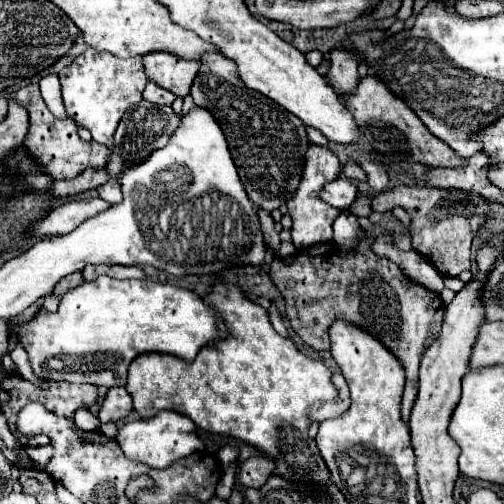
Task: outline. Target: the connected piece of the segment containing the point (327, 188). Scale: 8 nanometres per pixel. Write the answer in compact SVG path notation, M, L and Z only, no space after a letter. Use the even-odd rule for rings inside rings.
M338 177L338 179L330 181L328 185L324 185L324 189L320 191L320 199L328 201L328 205L332 205L340 211L346 211L354 203L356 193L358 193L356 185L350 179Z

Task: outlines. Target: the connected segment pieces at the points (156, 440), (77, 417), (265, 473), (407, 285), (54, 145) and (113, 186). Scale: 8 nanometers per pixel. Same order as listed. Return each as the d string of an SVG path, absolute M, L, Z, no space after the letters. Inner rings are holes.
M160 411L152 419L138 419L138 421L128 421L116 435L116 441L120 443L122 451L126 453L128 459L146 463L156 469L164 469L172 465L174 461L204 449L204 443L198 437L198 427L194 421L186 415L180 415L176 411Z
M82 407L82 409L78 409L76 413L74 413L74 421L76 421L76 425L80 425L80 429L84 429L84 431L94 431L94 429L98 429L100 427L100 419L86 407Z
M266 455L250 457L248 461L244 461L240 465L238 479L240 479L240 483L244 487L260 489L270 479L270 475L274 473L274 469L276 469L276 463L270 457L266 457Z
M364 229L360 243L352 251L342 251L334 241L318 243L298 251L292 263L274 259L270 277L286 301L286 319L294 333L316 351L328 351L328 327L334 319L346 319L380 339L406 369L406 389L402 395L402 419L408 421L418 393L418 367L424 351L438 339L444 303L438 293L414 285L396 263L378 257L370 249L370 233Z
M30 83L30 85L20 87L16 93L10 95L10 99L14 99L18 105L22 105L28 111L30 129L28 129L28 135L24 139L24 147L44 167L44 173L48 173L52 179L74 179L86 167L104 167L108 163L110 151L106 149L106 145L100 145L96 141L90 141L90 143L82 141L76 133L78 125L70 117L62 121L50 113L50 109L46 107L46 103L40 95L38 83Z
M110 179L108 183L104 183L104 185L100 185L98 187L98 195L104 199L104 201L108 201L108 203L120 203L122 201L122 191L120 191L120 183L116 181L116 179Z

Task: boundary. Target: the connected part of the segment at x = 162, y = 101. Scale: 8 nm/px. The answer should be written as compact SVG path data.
M148 81L146 89L144 89L144 99L150 101L150 103L156 103L156 105L172 105L176 95L166 91L166 89L162 89L162 87L158 87L156 83Z

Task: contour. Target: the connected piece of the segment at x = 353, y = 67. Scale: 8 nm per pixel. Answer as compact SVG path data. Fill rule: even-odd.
M334 47L330 51L330 73L326 75L328 83L336 93L350 93L358 83L358 57L344 47Z

